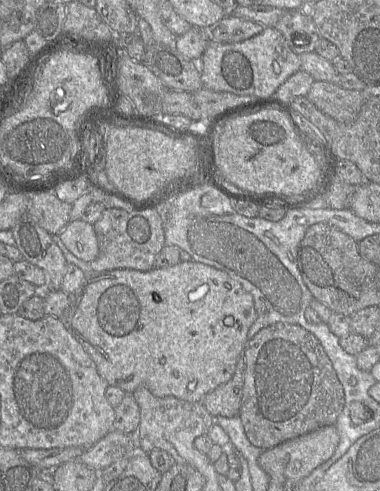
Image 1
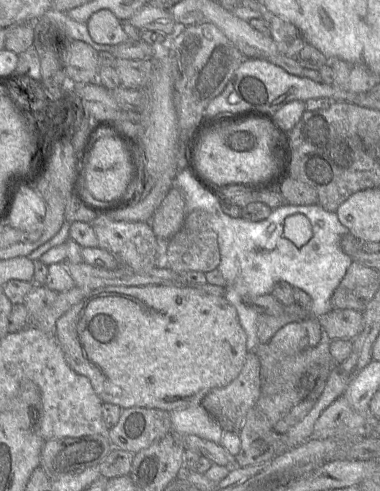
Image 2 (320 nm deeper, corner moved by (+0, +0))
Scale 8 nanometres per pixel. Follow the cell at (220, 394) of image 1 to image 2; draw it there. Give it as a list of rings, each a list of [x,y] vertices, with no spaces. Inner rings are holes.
[[[250,351],[239,375],[224,387],[211,390],[202,400],[203,408],[218,422],[225,432],[239,434],[246,416],[261,395],[261,365],[258,355]]]

